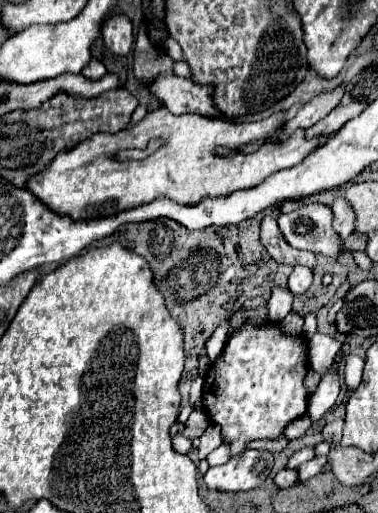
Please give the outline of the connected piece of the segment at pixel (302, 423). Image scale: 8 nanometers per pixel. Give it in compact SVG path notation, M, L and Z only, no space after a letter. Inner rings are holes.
M308 414L289 423L284 431L287 439L295 439L303 436L307 429L312 425L312 420Z

